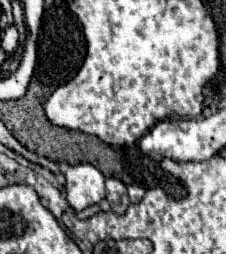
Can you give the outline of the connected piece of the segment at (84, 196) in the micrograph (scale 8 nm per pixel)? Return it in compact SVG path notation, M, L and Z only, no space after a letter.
M90 163L74 165L66 171L66 201L72 209L82 211L88 205L100 203L106 195L104 175Z

